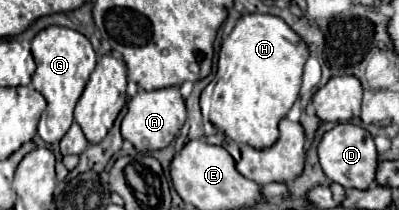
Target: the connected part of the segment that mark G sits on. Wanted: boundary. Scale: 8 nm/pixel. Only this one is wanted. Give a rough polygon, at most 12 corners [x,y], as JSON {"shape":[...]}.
{"shape":[[49,26],[31,40],[31,84],[47,100],[47,144],[73,122],[97,54],[81,32]]}

